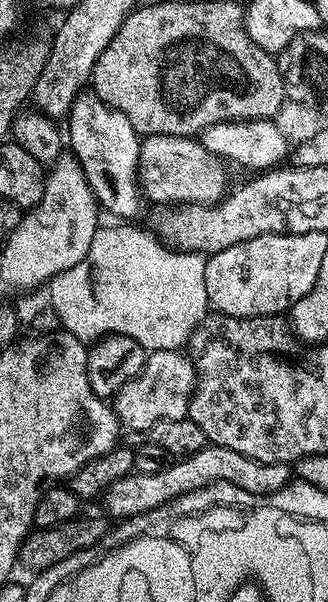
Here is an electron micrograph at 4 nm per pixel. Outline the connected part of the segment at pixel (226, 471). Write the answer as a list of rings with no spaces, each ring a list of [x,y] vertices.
[[[213,444],[177,459],[169,468],[168,465],[162,466],[157,472],[134,470],[126,478],[118,478],[118,482],[114,482],[104,491],[102,503],[108,507],[107,515],[113,521],[133,521],[136,516],[151,512],[158,506],[210,482],[234,482],[234,486],[242,486],[242,490],[250,490],[250,494],[263,498],[272,496],[274,490],[282,490],[282,486],[286,486],[293,476],[293,469],[287,464],[258,462],[254,458],[246,458],[246,454],[238,454],[238,450],[226,450]]]

